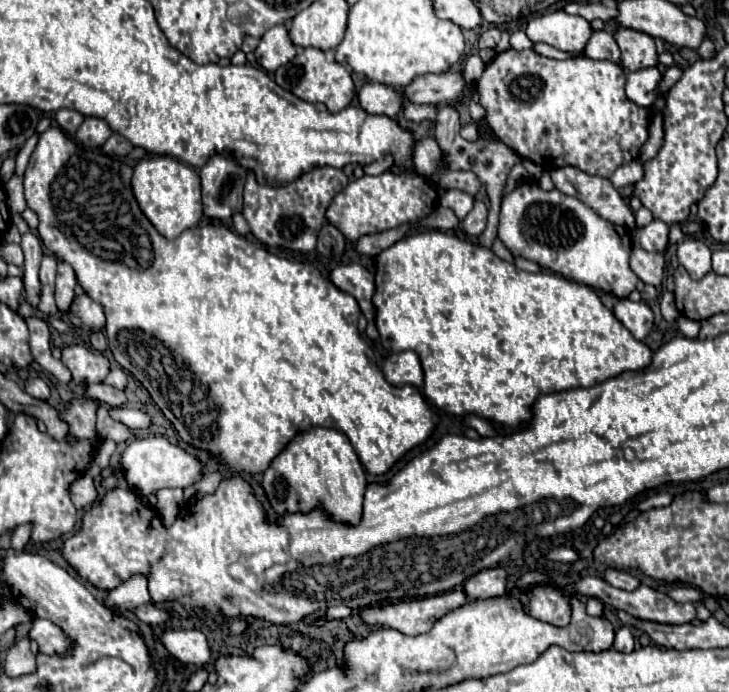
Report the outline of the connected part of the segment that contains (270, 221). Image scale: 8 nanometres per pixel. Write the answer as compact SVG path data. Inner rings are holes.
M323 166L301 174L287 186L261 186L249 172L243 192L243 210L251 234L265 246L281 246L297 252L313 252L319 230L327 224L325 210L331 200L347 186L347 178L339 168Z

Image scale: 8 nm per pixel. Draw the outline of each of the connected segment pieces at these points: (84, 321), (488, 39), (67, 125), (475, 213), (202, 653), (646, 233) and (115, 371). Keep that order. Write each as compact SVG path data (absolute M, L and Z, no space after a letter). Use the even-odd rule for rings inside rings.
M79 294L73 298L73 304L67 312L67 318L73 326L93 332L93 330L103 330L105 326L105 314L103 306L99 302L93 302L89 296Z
M494 27L484 32L482 35L480 35L478 39L478 46L480 49L492 47L496 43L498 43L500 39L501 39L501 31L498 28Z
M61 108L55 114L55 122L59 124L59 128L63 128L71 136L77 132L77 126L81 126L83 118L85 118L83 114L79 114L77 110L69 110L69 108Z
M475 200L475 206L473 210L465 216L465 220L461 222L463 230L471 236L479 236L483 230L485 230L485 224L487 224L487 206L479 200Z
M167 628L161 636L165 648L185 664L205 666L211 660L207 638L199 630L171 630Z
M653 220L651 224L647 224L643 228L637 228L635 242L643 250L663 254L667 250L667 244L669 244L669 226L665 222L661 222L661 220Z
M113 366L113 368L109 370L107 378L105 378L105 384L111 384L111 386L123 390L123 388L127 386L127 374L125 374L119 366Z

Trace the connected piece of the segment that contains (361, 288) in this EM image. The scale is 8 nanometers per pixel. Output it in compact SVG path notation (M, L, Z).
M347 264L347 266L337 266L335 270L329 272L329 280L343 292L351 294L353 298L357 298L357 304L361 308L361 312L373 320L375 318L375 310L371 304L373 292L375 292L375 280L373 280L373 272L361 264Z

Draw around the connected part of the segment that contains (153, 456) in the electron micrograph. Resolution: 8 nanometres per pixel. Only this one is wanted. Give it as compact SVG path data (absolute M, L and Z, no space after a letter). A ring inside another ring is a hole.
M147 436L131 442L121 458L121 468L125 470L127 486L133 490L141 490L143 496L159 488L187 488L199 482L203 476L201 460L187 454L183 448L171 444L165 436Z

